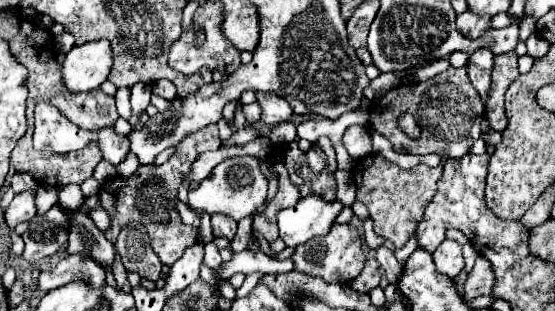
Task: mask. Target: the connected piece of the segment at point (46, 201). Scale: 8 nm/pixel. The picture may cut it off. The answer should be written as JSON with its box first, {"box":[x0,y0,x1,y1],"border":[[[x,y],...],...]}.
{"box":[36,186,58,216],"border":[[[38,186],[36,192],[36,216],[46,214],[58,202],[58,190],[54,186]]]}

